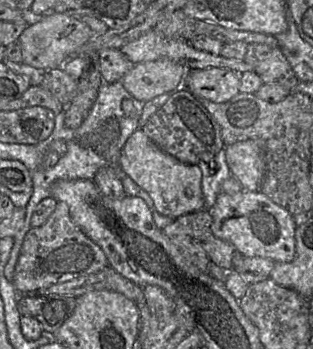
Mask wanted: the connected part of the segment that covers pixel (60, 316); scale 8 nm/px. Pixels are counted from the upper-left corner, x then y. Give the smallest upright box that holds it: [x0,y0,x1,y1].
[18,296,76,333]

